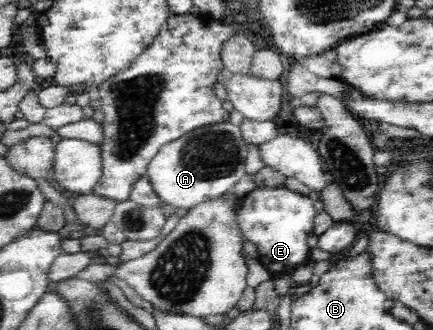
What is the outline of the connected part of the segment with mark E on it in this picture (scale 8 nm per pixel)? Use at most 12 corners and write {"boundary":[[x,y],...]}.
{"boundary":[[286,186],[256,187],[237,222],[273,273],[310,259],[317,209]]}

